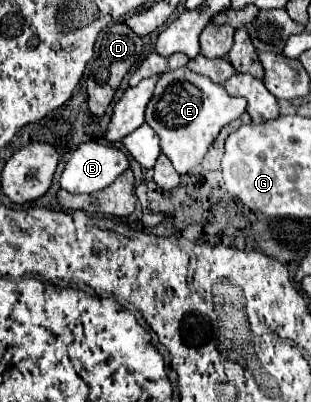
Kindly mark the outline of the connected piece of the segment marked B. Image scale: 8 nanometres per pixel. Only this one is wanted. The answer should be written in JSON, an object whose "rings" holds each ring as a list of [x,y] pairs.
{"rings":[[[86,141],[78,145],[60,177],[62,189],[70,193],[94,193],[108,187],[128,169],[128,157],[118,147]]]}

